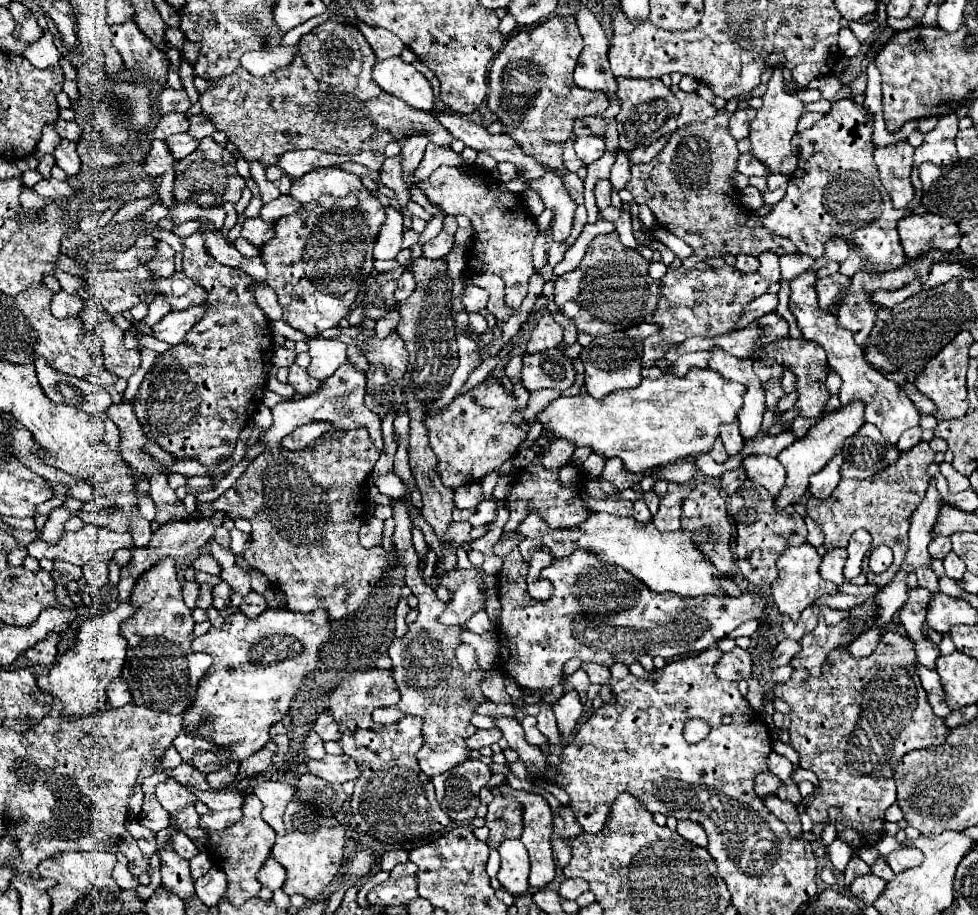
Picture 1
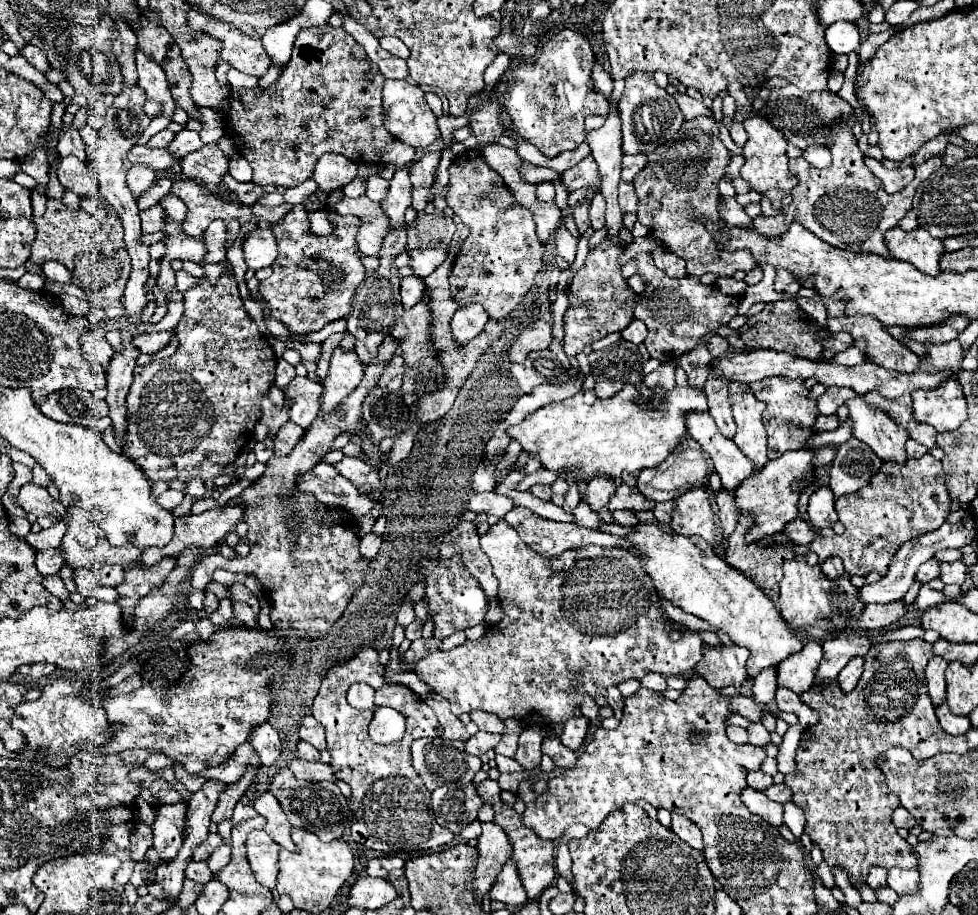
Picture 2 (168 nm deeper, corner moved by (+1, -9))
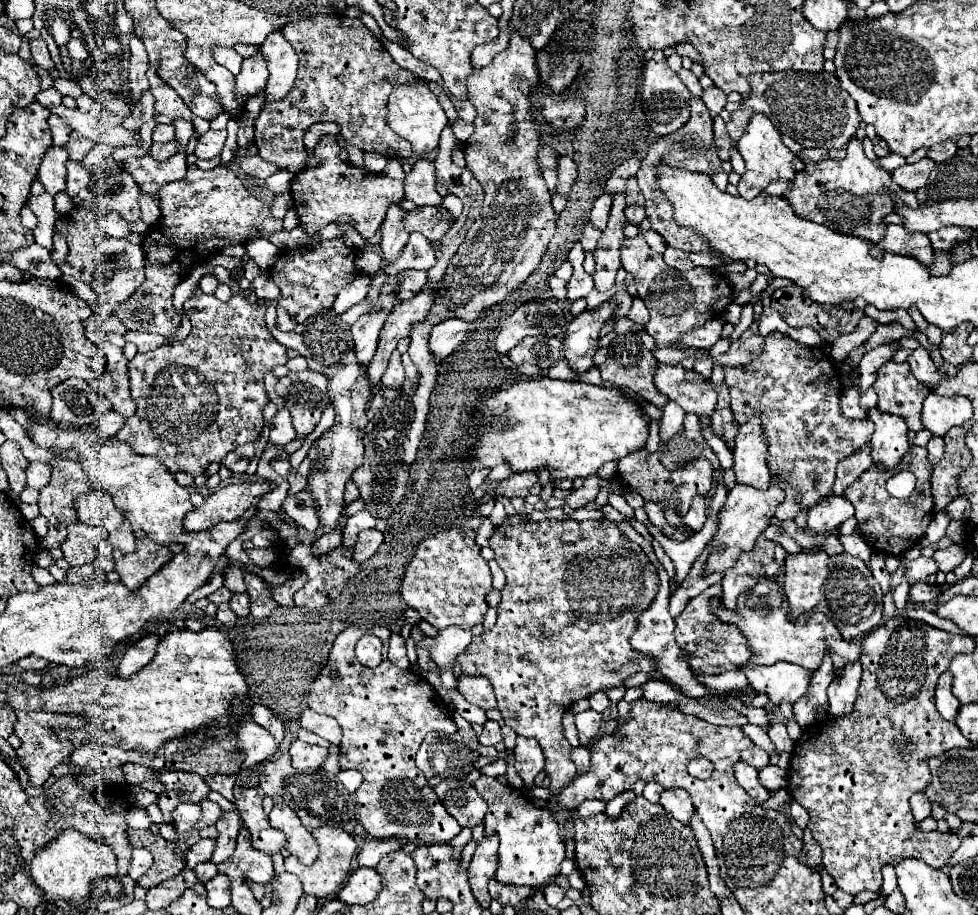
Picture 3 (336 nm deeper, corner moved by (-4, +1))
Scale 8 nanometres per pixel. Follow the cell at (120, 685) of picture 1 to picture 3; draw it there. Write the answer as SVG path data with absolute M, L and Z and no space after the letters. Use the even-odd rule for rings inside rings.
M149 635L149 637L137 641L133 647L129 647L127 655L121 661L121 675L129 677L129 675L137 673L139 669L143 669L155 657L157 643L159 643L159 637L157 635ZM125 663L127 663L127 669L123 669Z

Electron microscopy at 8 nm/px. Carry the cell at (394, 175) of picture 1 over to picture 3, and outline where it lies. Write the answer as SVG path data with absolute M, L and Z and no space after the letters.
M377 271L371 277L371 287L367 293L367 299L371 301L371 309L369 309L371 313L391 311L401 303L401 299L397 297L399 295L399 275L401 273L387 275L385 271Z

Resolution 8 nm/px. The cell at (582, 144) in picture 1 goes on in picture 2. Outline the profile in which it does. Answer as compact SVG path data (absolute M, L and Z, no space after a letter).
M592 157L582 159L578 165L574 165L570 171L562 173L562 183L566 185L568 193L580 189L580 187L596 187L600 189L600 173Z

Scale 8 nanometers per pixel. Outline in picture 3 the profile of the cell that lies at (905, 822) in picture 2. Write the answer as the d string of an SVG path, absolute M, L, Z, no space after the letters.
M915 793L915 795L909 799L909 803L911 803L911 813L913 813L915 821L923 821L923 819L929 817L931 805L929 805L927 799L923 797L923 793Z

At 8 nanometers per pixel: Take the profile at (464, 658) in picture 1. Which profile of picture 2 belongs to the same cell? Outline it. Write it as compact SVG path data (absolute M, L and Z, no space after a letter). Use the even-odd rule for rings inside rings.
M500 519L496 525L492 525L490 531L484 537L480 537L480 547L488 555L488 559L492 563L494 577L500 583L498 599L500 599L500 605L504 609L502 621L492 625L486 631L486 635L480 637L478 641L466 641L464 645L460 645L460 647L456 647L452 651L434 651L426 659L420 659L418 665L416 665L416 675L432 691L440 693L442 697L446 697L450 701L454 715L470 713L472 709L484 709L484 711L490 711L490 713L498 715L502 721L518 719L526 727L533 725L543 727L554 723L561 723L572 717L572 711L582 705L582 701L590 693L590 689L592 689L592 699L606 697L606 689L610 685L620 685L626 679L642 679L650 671L666 675L666 677L670 677L670 675L686 675L702 659L702 639L700 639L700 635L696 631L680 633L682 635L680 641L672 639L672 631L674 629L670 627L670 621L668 621L666 613L660 607L660 599L658 599L658 595L654 591L654 583L650 583L650 577L646 575L646 571L642 571L642 563L638 563L638 559L634 559L634 555L630 555L630 551L618 549L618 547L586 545L586 547L578 547L578 549L568 549L568 551L564 551L562 555L556 555L556 557L542 557L536 551L532 551L504 519ZM574 673L580 673L580 683L572 681Z

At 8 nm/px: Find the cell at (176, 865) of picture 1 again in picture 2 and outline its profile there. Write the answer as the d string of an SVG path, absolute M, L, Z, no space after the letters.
M184 801L156 807L156 821L152 825L152 831L154 831L154 847L162 855L162 863L176 857L182 845L184 815L186 815Z

